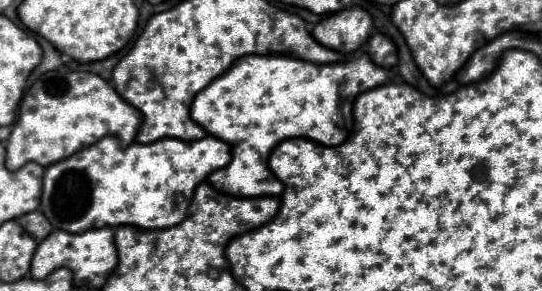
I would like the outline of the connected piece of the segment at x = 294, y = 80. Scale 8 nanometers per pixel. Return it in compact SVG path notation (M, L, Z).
M367 54L349 56L343 62L319 66L289 56L241 56L225 74L221 74L205 90L201 90L191 106L191 118L209 134L225 140L231 146L233 154L229 166L215 170L209 176L209 182L223 194L231 194L237 198L283 194L283 182L273 178L273 172L267 166L271 150L287 138L309 138L323 146L339 146L349 136L353 126L351 106L355 96L381 86L389 78L393 78L393 72L377 66L375 62L369 62Z

